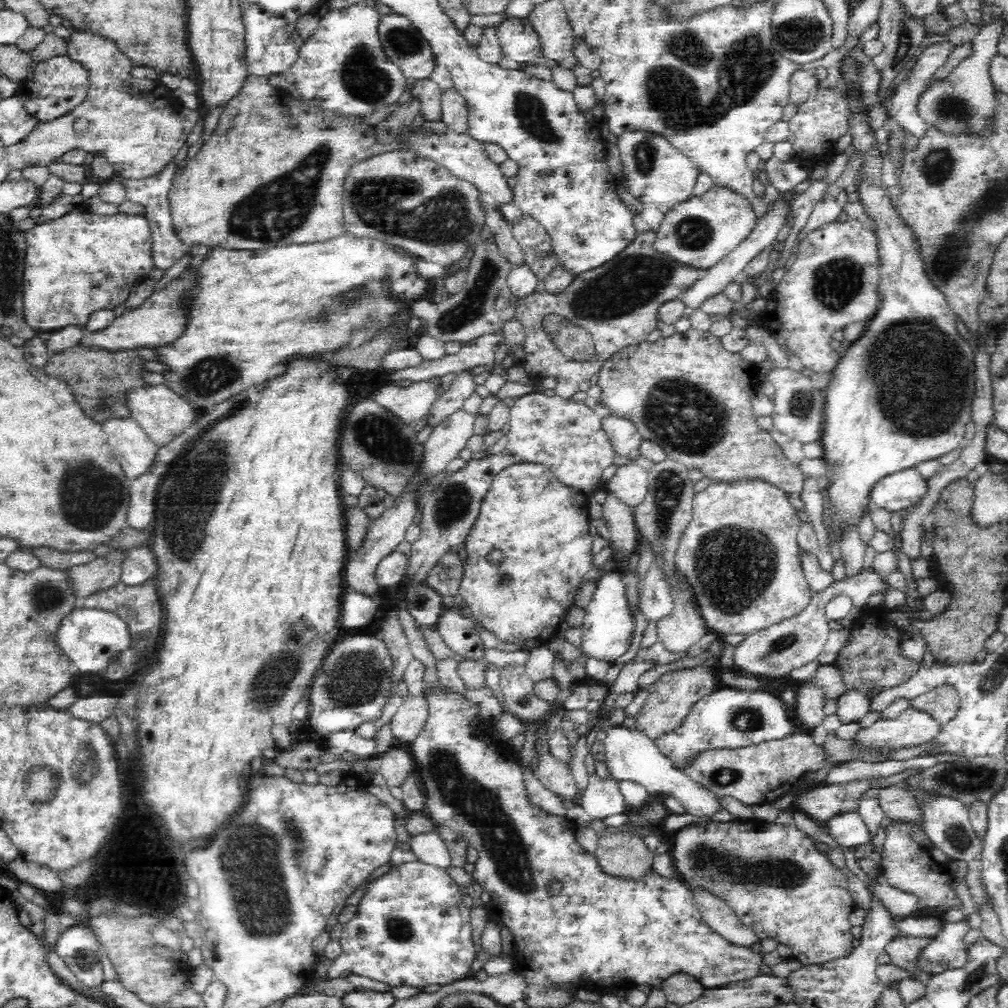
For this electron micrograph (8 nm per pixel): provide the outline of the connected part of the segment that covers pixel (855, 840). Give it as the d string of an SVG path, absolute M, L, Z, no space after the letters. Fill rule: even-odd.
M848 812L842 816L834 816L823 826L827 826L831 836L844 848L858 848L872 841L872 833L866 827L858 812Z

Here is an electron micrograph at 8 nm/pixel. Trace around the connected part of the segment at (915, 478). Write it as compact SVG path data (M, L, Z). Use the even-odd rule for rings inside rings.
M914 467L881 478L870 492L870 500L874 506L896 512L916 505L926 492L928 480Z

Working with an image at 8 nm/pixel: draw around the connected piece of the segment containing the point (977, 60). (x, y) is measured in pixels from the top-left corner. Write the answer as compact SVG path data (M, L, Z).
M1004 15L993 18L990 24L981 26L979 33L971 40L972 53L941 80L932 81L920 95L918 115L926 124L934 125L947 134L976 134L984 130L985 120L993 113L996 90L989 77L989 60L997 54L997 42L1006 25Z

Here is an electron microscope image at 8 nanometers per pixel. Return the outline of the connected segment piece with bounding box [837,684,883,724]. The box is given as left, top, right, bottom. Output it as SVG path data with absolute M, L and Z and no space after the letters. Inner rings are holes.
M870 686L864 690L850 688L837 698L837 713L842 719L842 724L858 722L870 710L874 698L883 692L881 686Z

